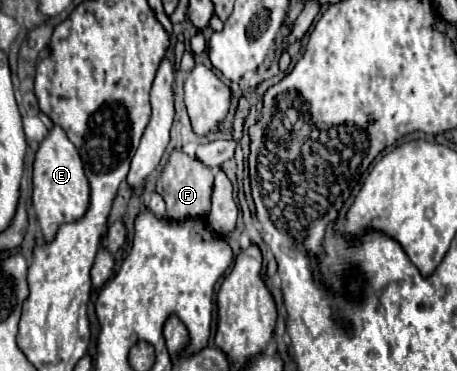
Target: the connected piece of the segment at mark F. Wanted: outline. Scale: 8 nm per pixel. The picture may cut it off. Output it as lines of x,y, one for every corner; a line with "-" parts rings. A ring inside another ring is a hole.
174,150
170,154
170,160
166,168
162,170
156,192
166,200
168,206
168,218
174,222
184,222
188,218
206,218
210,212
210,194
214,184
214,172
208,170
202,162
196,162
196,158
186,156
182,150

